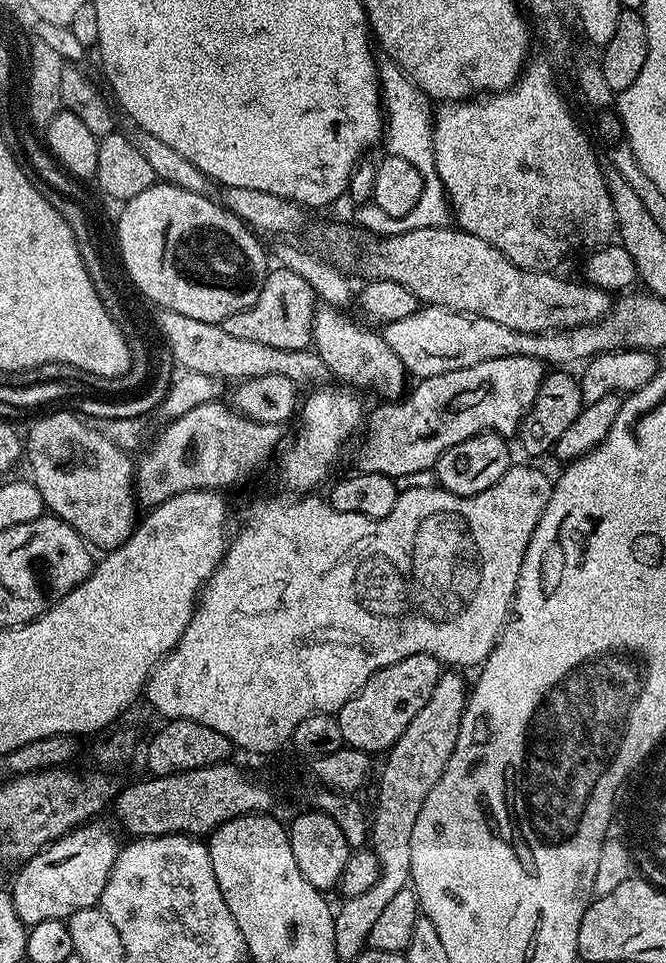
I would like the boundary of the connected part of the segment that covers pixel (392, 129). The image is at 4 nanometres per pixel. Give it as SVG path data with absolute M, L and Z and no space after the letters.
M387 58L381 59L378 64L380 73L380 98L384 114L383 147L387 155L406 158L410 166L422 174L422 198L418 198L418 206L410 210L397 220L375 218L366 224L367 231L383 238L402 234L410 230L423 228L438 228L447 225L450 220L450 205L448 195L444 193L444 183L438 178L438 170L434 166L434 150L432 149L432 121L434 119L434 104L430 97L407 76L400 67Z

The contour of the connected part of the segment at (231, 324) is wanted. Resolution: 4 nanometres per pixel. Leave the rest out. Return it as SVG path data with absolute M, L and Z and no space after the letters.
M279 266L273 267L264 279L258 298L246 310L230 314L223 327L227 334L280 350L302 351L312 344L312 323L316 317L318 299L315 290L299 274Z

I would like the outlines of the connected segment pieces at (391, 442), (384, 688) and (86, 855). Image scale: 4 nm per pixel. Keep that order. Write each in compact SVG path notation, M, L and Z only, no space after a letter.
M507 356L494 358L490 362L478 362L478 366L466 366L462 370L450 370L446 374L425 376L417 383L420 385L413 392L411 389L399 402L380 402L373 412L371 409L367 413L359 437L360 449L356 452L355 467L361 472L391 477L413 474L435 469L440 455L450 450L450 446L466 442L466 438L474 438L483 432L495 432L497 436L505 438L515 437L545 375L546 365L542 361L529 356Z
M423 652L410 654L410 658L402 658L375 672L376 680L369 678L362 690L358 690L358 694L354 694L354 698L347 700L340 708L338 719L345 745L369 754L387 753L394 742L398 742L402 730L410 726L414 714L430 702L430 694L434 694L441 671L440 661Z
M89 822L73 828L62 838L19 865L20 873L10 885L14 910L26 926L51 920L67 921L69 916L99 905L100 895L110 878L121 845L116 844L116 836L104 824Z

